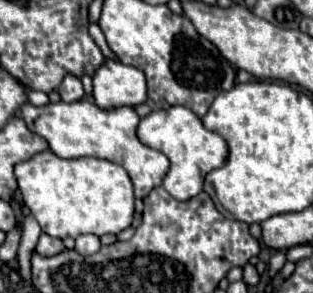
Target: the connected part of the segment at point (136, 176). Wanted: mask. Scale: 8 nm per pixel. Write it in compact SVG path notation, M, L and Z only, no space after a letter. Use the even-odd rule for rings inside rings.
M59 100L55 104L49 102L45 106L33 106L31 102L25 102L21 106L21 118L25 120L27 128L39 134L41 138L45 138L49 144L49 150L61 158L95 156L95 158L105 158L123 166L133 182L135 198L147 196L151 188L161 184L165 172L169 170L169 160L163 152L139 142L135 134L139 116L129 106L105 110L91 100L77 100L77 102Z

